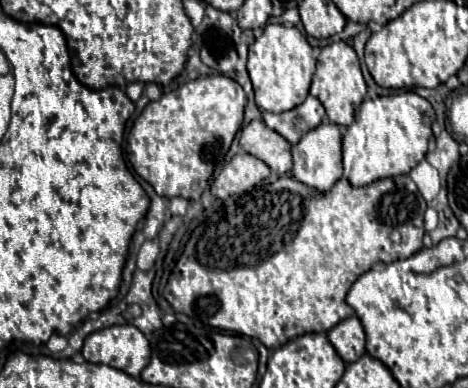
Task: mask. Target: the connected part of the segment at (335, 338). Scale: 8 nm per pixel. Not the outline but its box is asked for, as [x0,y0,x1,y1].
[327,316,365,362]

